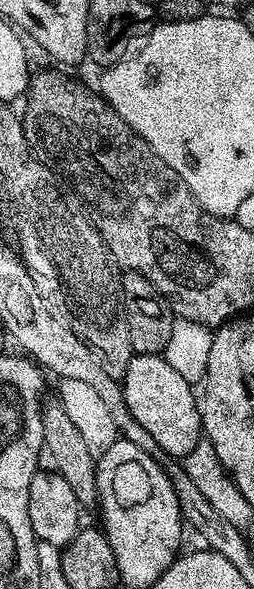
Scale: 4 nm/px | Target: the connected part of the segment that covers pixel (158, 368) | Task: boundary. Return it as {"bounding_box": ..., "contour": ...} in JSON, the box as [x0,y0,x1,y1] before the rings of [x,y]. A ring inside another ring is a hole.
{"bounding_box":[122,353,202,459],"contour":[[[138,353],[132,356],[122,378],[124,399],[130,415],[150,431],[161,454],[183,459],[194,451],[202,439],[200,427],[200,403],[193,382],[182,379],[174,367],[162,355]]]}

